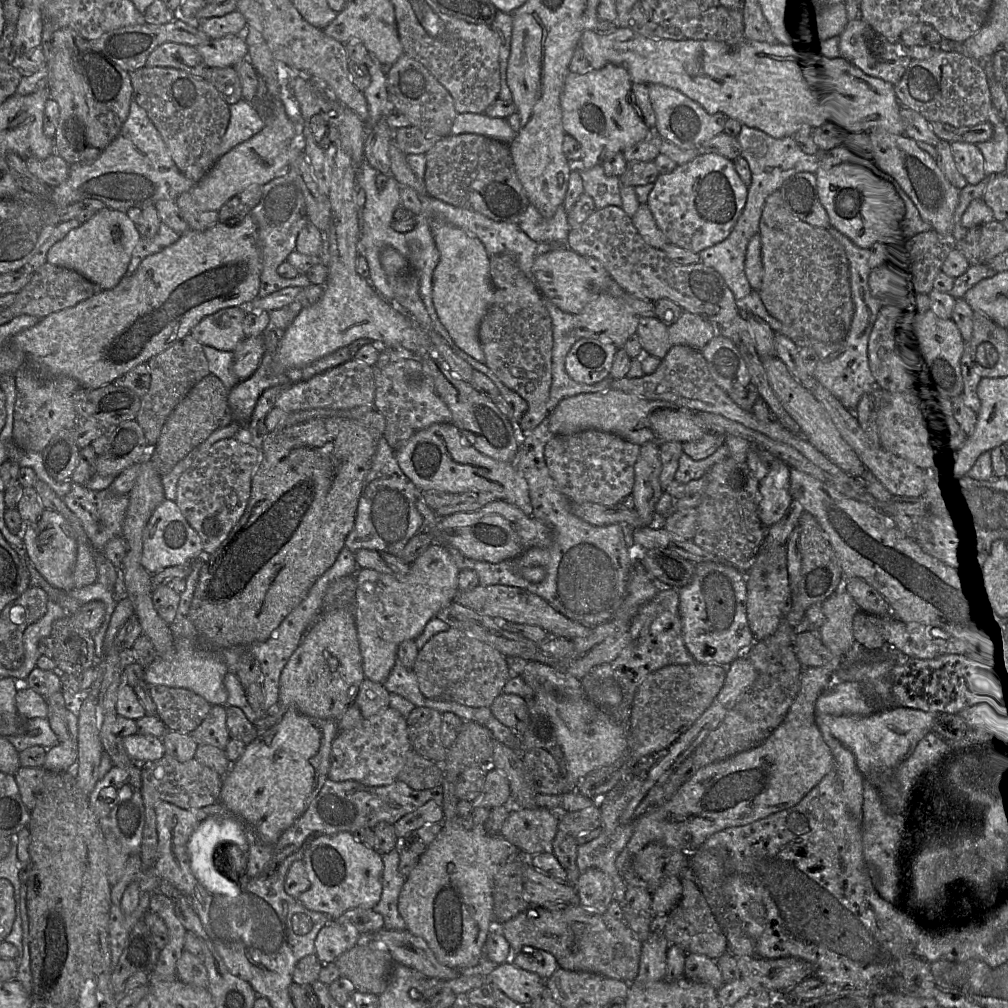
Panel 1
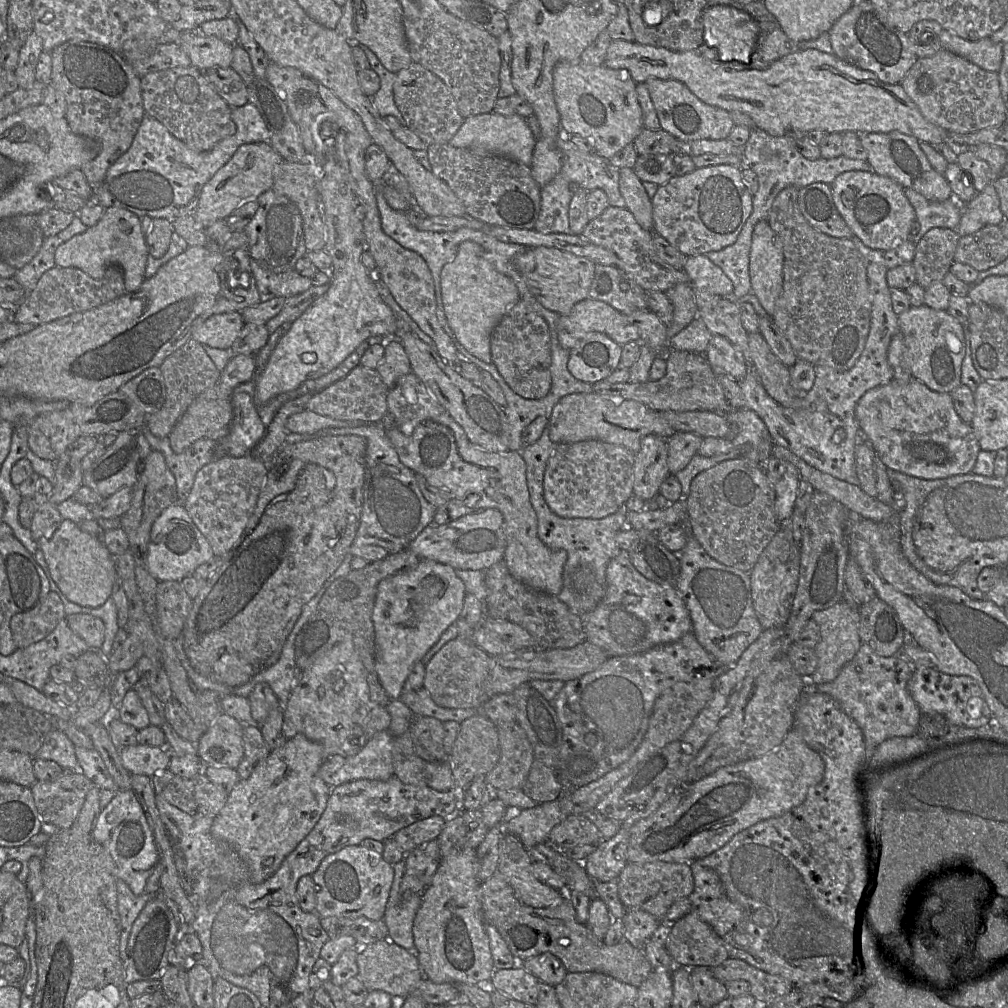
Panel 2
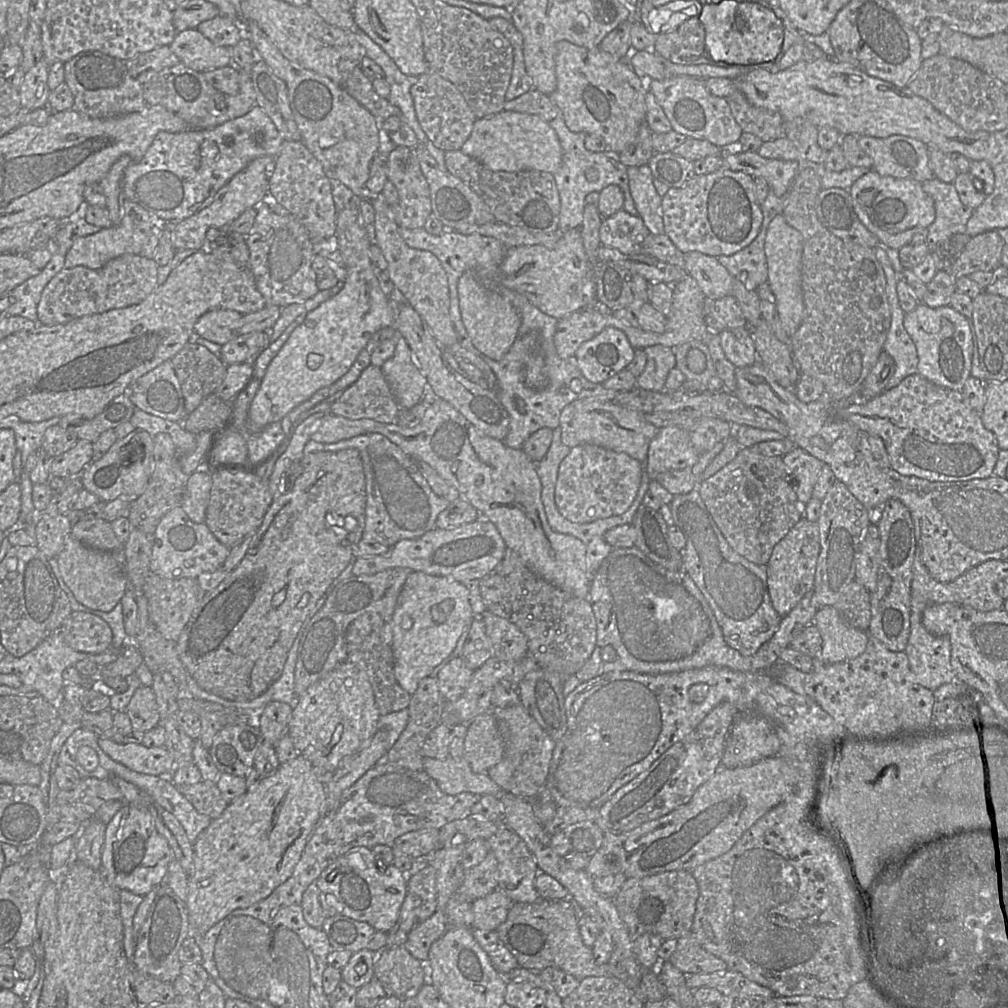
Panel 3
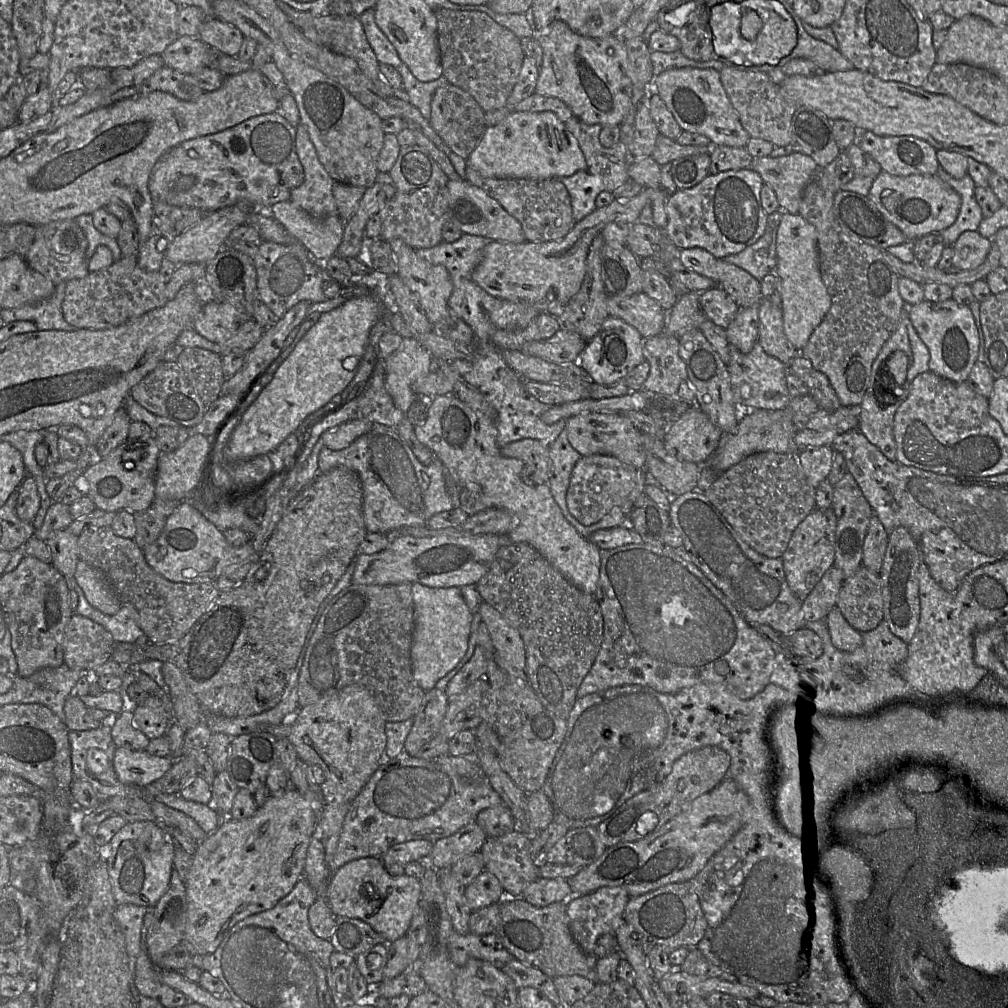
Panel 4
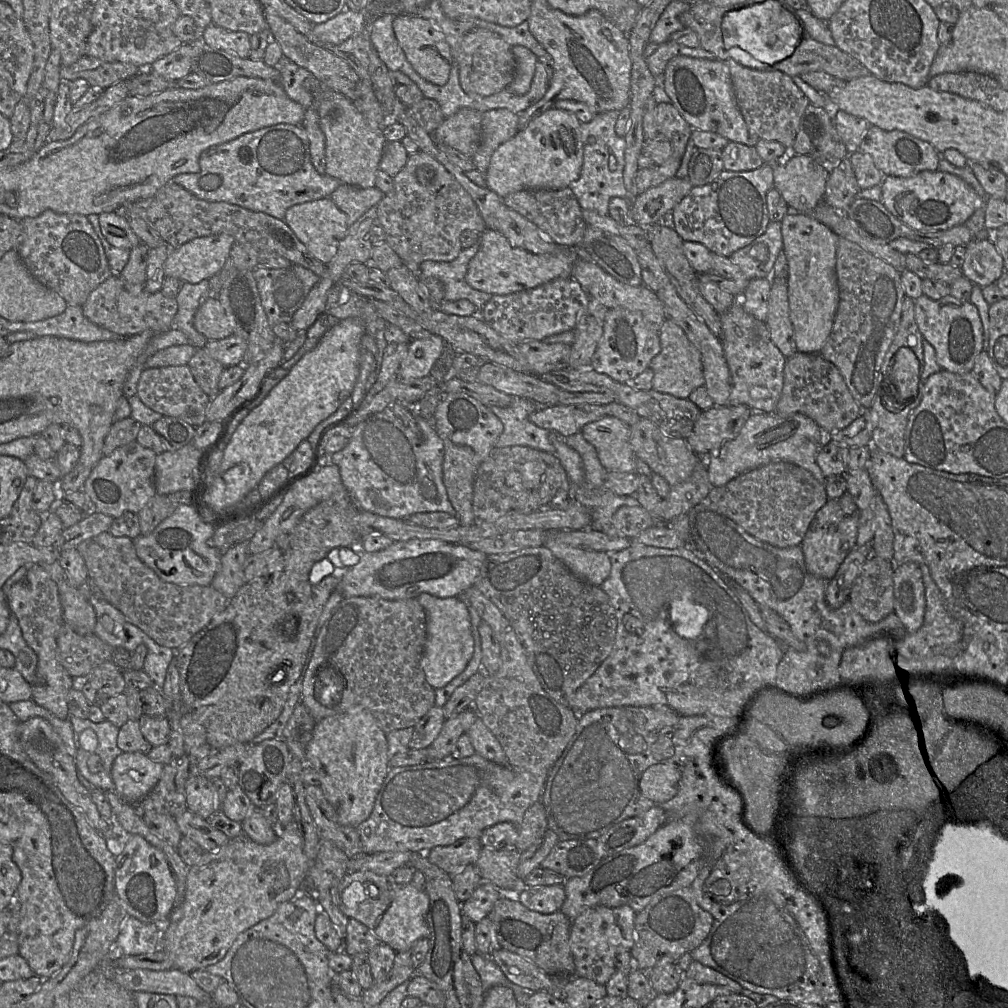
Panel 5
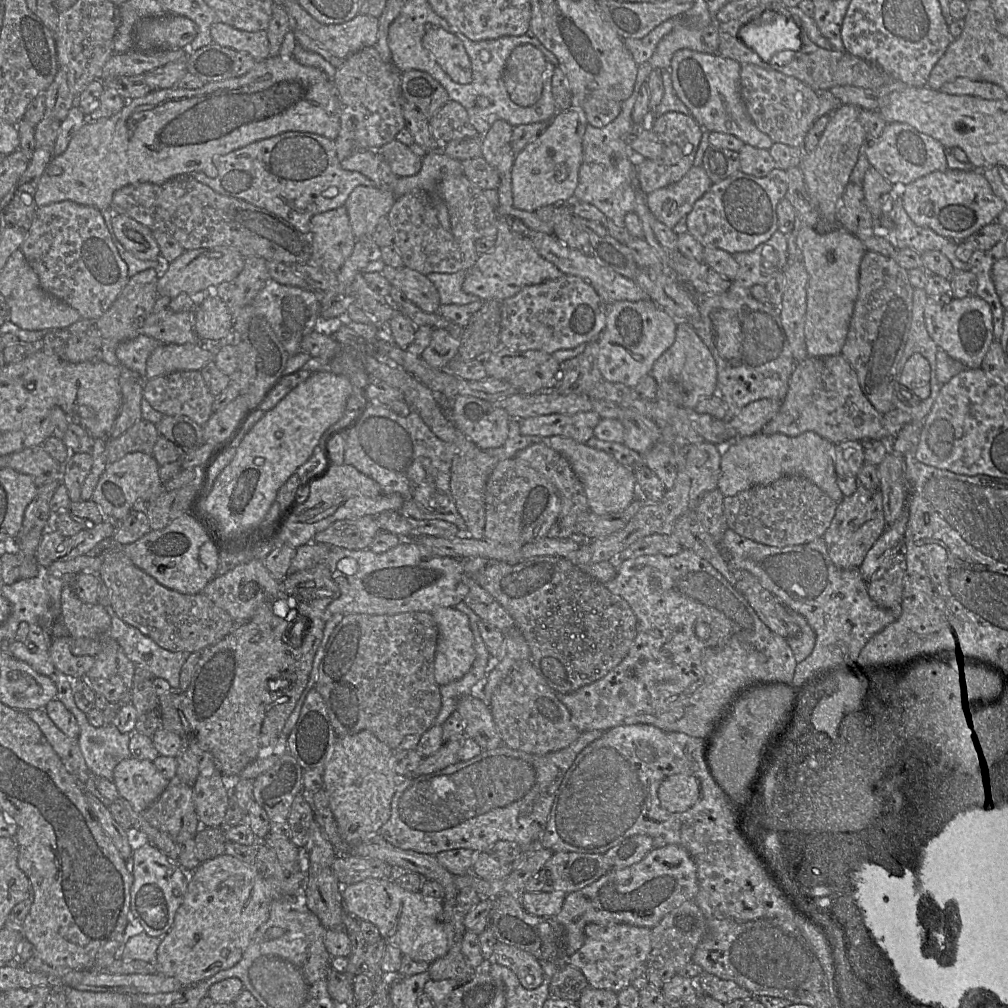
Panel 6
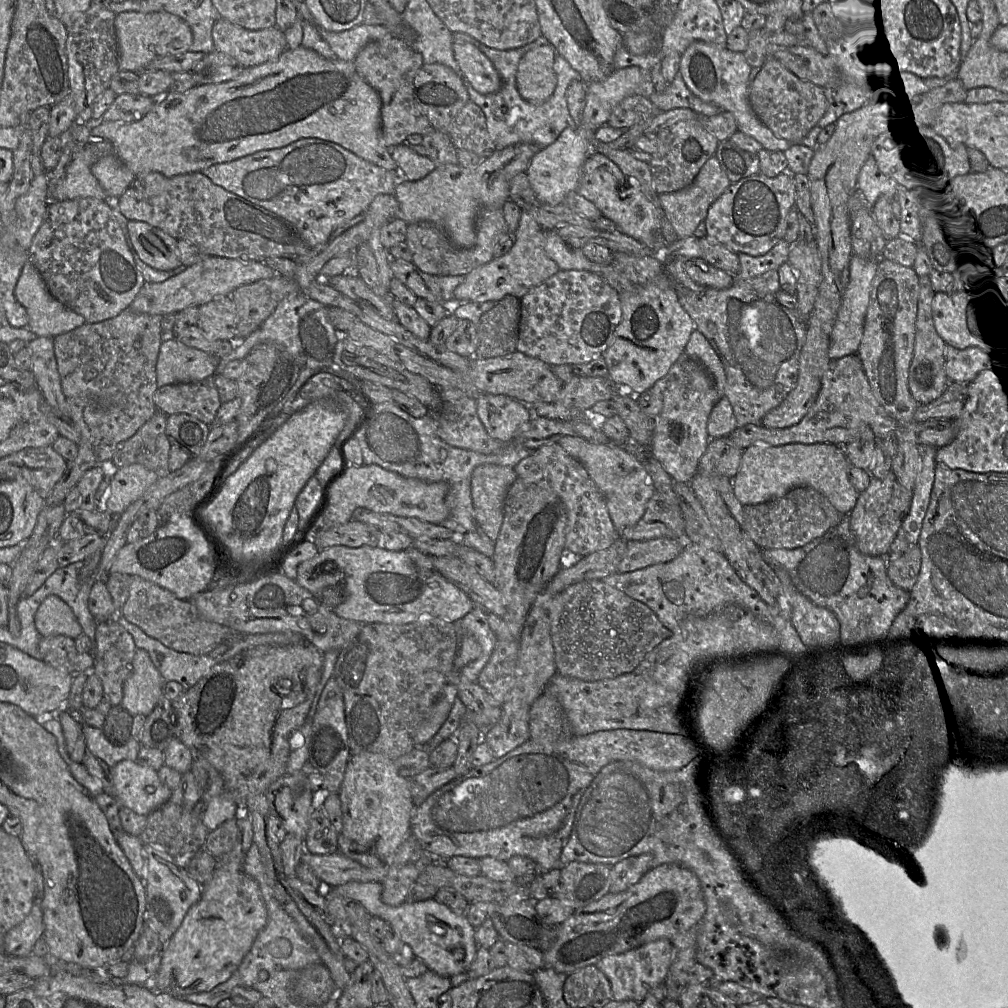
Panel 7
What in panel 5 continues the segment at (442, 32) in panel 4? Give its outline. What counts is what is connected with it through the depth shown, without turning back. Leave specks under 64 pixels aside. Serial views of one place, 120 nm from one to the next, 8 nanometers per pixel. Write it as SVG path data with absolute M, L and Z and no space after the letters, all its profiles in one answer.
M477 28L463 35L458 48L459 82L467 94L487 97L506 89L515 77L515 58L512 47L498 34L485 28Z

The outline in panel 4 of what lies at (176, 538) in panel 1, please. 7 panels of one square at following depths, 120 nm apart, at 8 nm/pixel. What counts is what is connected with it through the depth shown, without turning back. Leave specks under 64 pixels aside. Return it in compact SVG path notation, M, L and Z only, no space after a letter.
M189 502L180 503L166 519L159 537L142 549L148 565L172 582L213 583L231 565L259 561L251 542L241 546L228 543L224 533Z

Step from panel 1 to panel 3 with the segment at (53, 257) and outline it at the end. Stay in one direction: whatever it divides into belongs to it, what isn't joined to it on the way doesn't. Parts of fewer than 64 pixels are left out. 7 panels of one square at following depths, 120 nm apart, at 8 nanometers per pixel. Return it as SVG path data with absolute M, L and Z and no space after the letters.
M124 196L120 224L112 225L109 228L101 228L94 234L77 238L65 256L64 267L84 266L89 269L99 269L109 260L118 256L125 254L139 255L143 243L155 222L156 219L153 219L153 216L147 210Z

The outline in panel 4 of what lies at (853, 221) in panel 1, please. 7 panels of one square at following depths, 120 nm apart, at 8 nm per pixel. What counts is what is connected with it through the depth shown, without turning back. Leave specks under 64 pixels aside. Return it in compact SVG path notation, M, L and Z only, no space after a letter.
M882 170L873 179L868 198L908 240L931 233L938 234L950 227L956 221L961 206L958 192L936 174L896 176Z

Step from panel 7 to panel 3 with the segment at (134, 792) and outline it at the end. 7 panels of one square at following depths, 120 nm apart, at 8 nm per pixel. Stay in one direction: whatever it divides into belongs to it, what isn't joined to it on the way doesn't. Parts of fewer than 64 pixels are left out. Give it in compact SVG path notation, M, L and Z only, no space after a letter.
M99 738L98 742L112 760L132 771L152 776L164 776L171 774L175 769L174 757L164 746L148 748L143 744L120 744L106 738Z

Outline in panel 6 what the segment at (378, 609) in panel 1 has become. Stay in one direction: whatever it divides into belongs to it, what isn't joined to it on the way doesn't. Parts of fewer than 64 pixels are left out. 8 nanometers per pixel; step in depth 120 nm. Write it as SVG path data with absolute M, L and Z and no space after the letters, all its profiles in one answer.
M440 607L431 612L439 636L434 659L434 676L439 686L463 677L475 658L474 637L466 614L455 607Z

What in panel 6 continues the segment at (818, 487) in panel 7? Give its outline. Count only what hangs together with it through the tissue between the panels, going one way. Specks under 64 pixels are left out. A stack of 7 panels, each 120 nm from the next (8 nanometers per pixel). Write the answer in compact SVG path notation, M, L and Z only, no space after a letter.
M808 431L791 437L784 434L767 435L758 433L744 438L737 438L723 448L721 473L717 488L727 496L734 496L757 485L767 485L781 477L798 475L816 484L836 503L844 495L837 485L834 465L835 444L815 432Z

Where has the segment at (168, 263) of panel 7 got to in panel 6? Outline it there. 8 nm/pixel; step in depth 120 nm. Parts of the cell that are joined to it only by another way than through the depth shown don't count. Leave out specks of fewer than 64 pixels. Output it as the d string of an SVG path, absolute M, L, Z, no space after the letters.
M114 213L111 225L117 240L137 258L156 261L161 255L150 228L128 216Z

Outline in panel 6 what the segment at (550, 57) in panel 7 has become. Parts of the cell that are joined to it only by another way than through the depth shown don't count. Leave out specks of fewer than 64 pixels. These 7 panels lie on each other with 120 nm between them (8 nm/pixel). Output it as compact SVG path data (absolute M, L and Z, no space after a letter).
M531 44L513 49L504 69L504 84L515 104L529 107L540 99L546 65L543 53Z

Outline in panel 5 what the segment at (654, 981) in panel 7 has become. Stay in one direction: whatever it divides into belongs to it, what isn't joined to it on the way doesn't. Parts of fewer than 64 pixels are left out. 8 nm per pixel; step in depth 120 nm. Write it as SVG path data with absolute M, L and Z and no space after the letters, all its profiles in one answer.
M624 905L616 908L597 906L585 910L571 921L569 944L575 965L575 974L606 985L616 973L617 955L632 949L635 935L636 912Z

